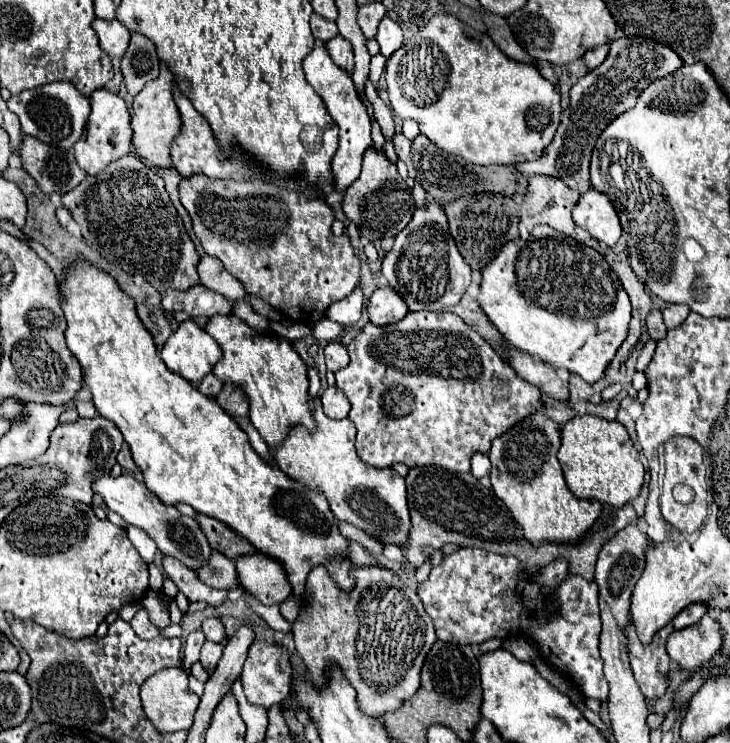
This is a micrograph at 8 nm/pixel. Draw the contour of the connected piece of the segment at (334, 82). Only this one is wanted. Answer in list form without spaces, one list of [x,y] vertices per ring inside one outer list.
[[[321,42],[303,60],[303,70],[305,70],[307,82],[321,96],[321,100],[327,106],[327,112],[331,114],[333,122],[339,126],[339,148],[337,148],[337,152],[333,156],[331,168],[333,168],[333,174],[335,174],[335,190],[343,192],[351,182],[357,180],[357,176],[361,172],[363,152],[365,152],[365,148],[369,148],[373,144],[373,140],[371,140],[371,116],[369,116],[365,104],[357,96],[351,74],[345,72],[343,68],[339,68],[329,58],[329,54],[327,54],[327,50],[325,50],[325,46]]]

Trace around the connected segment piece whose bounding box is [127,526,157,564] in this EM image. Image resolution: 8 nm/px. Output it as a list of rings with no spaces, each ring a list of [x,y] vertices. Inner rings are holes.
[[[127,526],[127,536],[129,536],[129,540],[135,544],[137,552],[141,554],[141,558],[143,558],[147,564],[151,564],[155,552],[157,552],[155,542],[153,542],[145,532],[139,532],[139,528],[135,528],[135,526]]]

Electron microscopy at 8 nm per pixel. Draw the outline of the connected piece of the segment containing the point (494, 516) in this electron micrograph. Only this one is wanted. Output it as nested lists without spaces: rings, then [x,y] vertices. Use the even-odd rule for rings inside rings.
[[[435,466],[413,468],[405,476],[405,482],[411,512],[411,530],[407,542],[403,544],[403,552],[413,568],[419,568],[423,562],[427,562],[433,550],[439,550],[443,544],[451,542],[457,546],[481,548],[495,554],[513,554],[515,558],[519,558],[521,564],[525,564],[527,570],[543,568],[555,558],[565,558],[571,566],[571,574],[579,574],[591,580],[599,548],[619,528],[625,528],[627,524],[637,524],[637,516],[631,504],[625,504],[625,508],[619,510],[609,504],[603,504],[599,518],[579,542],[543,542],[539,546],[533,546],[523,536],[521,526],[511,518],[507,506],[491,492],[491,488],[485,488],[471,472],[459,474]]]

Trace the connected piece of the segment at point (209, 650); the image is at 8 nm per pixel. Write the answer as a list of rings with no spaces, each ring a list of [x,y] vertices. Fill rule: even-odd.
[[[207,640],[201,648],[201,660],[199,660],[203,664],[203,668],[207,670],[207,674],[215,672],[219,660],[221,660],[221,644],[215,644],[215,642]]]

